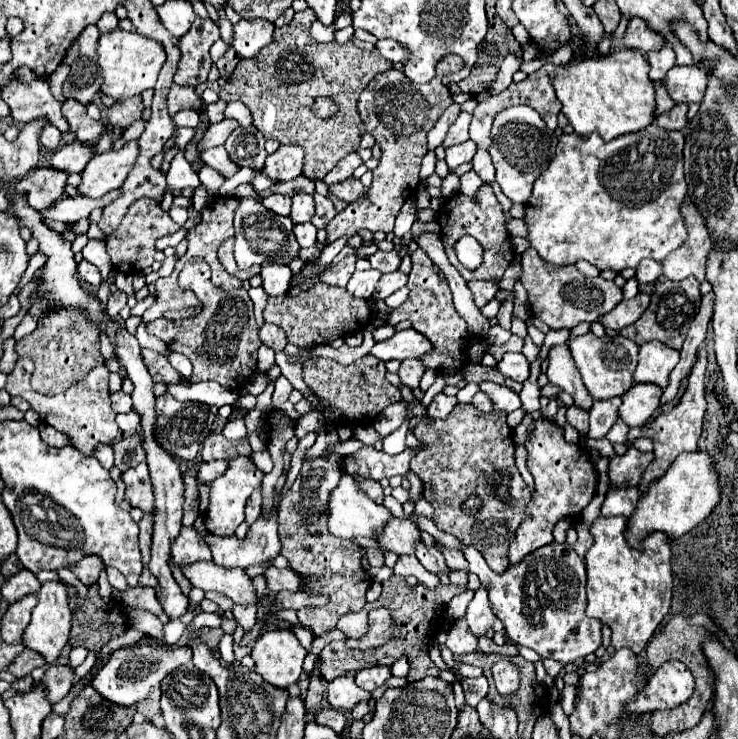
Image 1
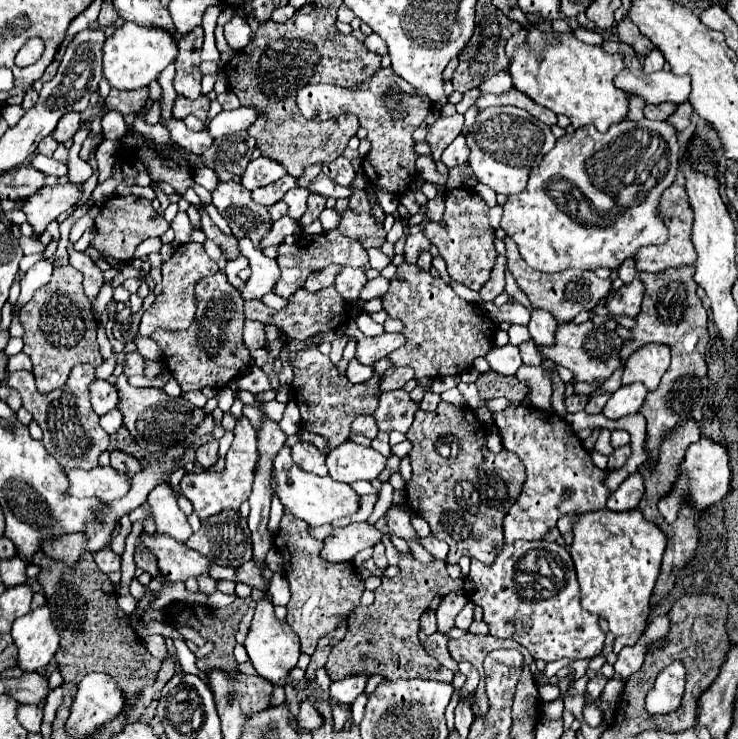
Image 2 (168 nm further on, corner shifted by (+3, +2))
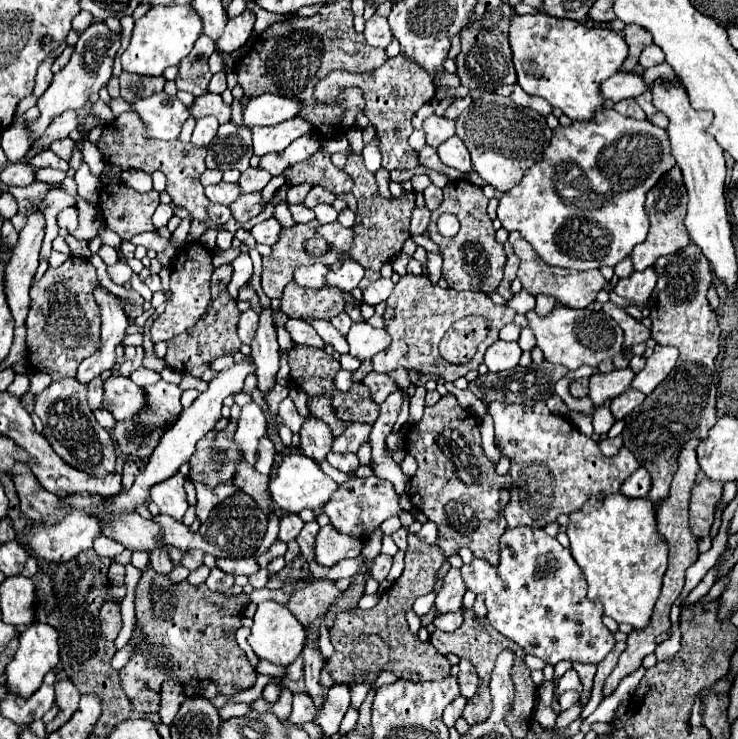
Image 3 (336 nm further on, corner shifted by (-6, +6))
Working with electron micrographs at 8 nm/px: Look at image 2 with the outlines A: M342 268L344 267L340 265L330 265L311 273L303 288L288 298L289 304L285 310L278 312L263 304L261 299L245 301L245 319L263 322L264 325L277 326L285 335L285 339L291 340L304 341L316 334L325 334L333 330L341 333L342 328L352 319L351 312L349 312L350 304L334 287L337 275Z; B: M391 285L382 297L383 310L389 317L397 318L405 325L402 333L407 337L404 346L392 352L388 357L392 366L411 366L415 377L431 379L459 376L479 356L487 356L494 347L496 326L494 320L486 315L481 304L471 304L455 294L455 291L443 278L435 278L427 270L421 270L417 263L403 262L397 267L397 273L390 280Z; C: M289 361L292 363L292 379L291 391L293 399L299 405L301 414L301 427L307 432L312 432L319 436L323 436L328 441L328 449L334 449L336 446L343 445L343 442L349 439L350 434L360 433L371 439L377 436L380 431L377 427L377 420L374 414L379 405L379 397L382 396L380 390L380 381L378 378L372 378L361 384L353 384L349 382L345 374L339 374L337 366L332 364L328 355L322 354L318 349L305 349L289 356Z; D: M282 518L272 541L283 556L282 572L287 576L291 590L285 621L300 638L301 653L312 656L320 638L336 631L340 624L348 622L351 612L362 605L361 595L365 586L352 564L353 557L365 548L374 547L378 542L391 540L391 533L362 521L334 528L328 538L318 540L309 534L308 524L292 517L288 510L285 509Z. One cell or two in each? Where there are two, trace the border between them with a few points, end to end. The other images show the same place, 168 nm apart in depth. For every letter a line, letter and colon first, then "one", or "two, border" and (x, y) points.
A: two, border (333, 286), (322, 287), (315, 291), (303, 288)
B: one
C: two, border (371, 415), (369, 413), (359, 415), (350, 424), (349, 431), (351, 433)
D: two, border (324, 540), (320, 554), (325, 560), (329, 562), (351, 562)

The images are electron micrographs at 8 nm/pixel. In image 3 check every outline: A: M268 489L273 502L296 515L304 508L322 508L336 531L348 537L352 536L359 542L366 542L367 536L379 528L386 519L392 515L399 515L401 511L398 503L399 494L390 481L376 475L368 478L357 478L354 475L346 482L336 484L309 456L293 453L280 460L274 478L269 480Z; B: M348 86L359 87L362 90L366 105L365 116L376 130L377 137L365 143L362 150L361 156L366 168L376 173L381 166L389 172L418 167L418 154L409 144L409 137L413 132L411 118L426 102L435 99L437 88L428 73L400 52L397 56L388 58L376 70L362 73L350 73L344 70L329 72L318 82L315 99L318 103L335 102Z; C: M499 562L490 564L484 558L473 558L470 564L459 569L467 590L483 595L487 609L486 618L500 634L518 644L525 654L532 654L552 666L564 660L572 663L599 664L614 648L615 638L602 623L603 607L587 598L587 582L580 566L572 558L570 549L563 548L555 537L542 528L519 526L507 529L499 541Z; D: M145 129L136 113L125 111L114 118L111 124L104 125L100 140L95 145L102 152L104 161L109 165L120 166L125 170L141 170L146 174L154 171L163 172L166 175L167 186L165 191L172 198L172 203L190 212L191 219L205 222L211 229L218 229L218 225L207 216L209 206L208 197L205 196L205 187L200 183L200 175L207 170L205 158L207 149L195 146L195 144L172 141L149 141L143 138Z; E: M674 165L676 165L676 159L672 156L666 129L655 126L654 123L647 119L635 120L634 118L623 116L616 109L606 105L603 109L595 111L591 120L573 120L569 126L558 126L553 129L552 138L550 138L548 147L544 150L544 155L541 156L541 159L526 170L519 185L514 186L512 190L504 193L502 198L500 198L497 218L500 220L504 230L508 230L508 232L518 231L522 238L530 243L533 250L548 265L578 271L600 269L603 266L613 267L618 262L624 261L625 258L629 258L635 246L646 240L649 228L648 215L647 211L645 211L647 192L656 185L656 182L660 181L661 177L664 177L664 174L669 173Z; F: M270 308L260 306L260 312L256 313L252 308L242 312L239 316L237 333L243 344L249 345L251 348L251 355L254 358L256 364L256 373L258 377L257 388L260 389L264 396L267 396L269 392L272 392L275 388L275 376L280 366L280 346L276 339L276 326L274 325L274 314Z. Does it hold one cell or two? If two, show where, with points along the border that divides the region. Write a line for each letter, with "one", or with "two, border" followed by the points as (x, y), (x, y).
A: two, border (339, 484), (325, 502), (323, 509)
B: two, border (377, 136), (381, 153), (381, 165)
C: one
D: one
E: one
F: two, border (257, 313), (258, 323), (249, 345)

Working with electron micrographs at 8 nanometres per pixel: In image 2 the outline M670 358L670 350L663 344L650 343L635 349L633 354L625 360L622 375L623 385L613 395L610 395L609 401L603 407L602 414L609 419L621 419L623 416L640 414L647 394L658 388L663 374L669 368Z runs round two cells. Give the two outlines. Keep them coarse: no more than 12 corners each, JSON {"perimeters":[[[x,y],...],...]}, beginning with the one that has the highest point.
{"perimeters":[[[650,343],[625,360],[622,384],[657,389],[670,350]],[[639,382],[610,395],[602,414],[609,419],[640,414],[649,393]]]}

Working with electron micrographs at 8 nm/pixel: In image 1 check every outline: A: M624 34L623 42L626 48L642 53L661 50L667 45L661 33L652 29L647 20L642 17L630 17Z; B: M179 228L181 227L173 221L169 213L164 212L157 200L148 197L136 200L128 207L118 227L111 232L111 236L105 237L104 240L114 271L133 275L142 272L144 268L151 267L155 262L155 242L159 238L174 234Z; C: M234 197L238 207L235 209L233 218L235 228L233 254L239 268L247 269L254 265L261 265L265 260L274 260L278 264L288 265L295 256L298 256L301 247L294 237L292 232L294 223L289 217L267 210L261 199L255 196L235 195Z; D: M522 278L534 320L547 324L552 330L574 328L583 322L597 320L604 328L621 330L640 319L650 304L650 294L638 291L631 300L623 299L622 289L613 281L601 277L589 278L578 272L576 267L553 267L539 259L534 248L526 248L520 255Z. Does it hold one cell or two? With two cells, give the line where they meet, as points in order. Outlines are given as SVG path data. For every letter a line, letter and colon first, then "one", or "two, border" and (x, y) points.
A: one
B: one
C: one
D: two, border (623, 299), (610, 310), (599, 320)

